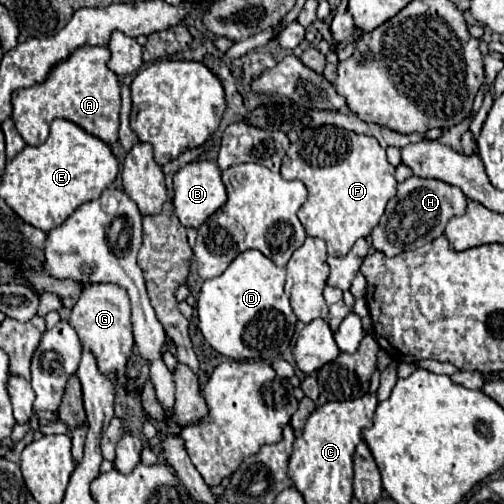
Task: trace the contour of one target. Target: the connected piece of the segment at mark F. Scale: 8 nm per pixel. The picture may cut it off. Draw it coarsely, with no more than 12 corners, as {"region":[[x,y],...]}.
{"region":[[306,129],[284,155],[306,233],[344,257],[396,195],[370,135]]}

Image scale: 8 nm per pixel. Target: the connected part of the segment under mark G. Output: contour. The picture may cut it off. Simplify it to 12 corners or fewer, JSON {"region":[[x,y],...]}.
{"region":[[88,283],[70,325],[102,373],[126,365],[134,347],[130,297]]}

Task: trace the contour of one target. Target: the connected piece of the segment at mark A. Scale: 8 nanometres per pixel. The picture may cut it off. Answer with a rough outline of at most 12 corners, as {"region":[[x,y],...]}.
{"region":[[80,47],[42,85],[12,95],[12,119],[42,145],[56,117],[118,141],[120,79],[108,47]]}

